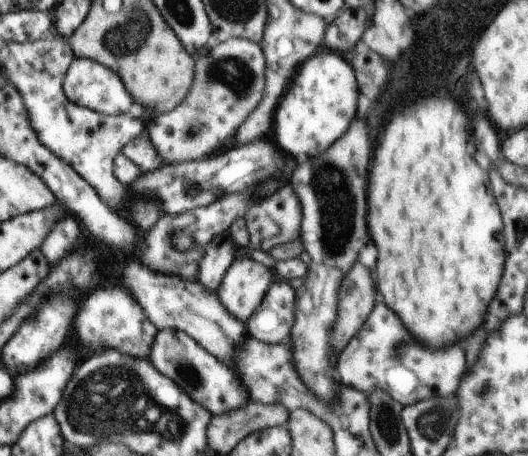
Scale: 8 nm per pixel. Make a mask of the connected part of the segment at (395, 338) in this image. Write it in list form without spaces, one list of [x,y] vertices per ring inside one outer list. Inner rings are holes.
[[[377,304],[361,330],[342,350],[336,367],[345,385],[364,393],[379,386],[406,407],[425,399],[453,394],[461,382],[461,376],[465,374],[467,362],[465,352],[459,346],[447,350],[423,348],[385,304]]]

